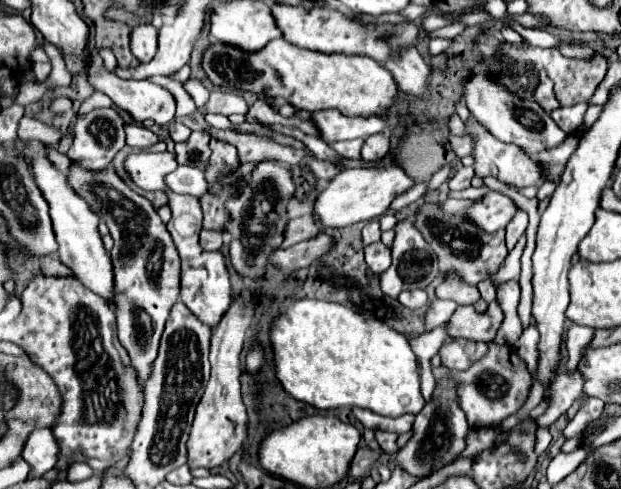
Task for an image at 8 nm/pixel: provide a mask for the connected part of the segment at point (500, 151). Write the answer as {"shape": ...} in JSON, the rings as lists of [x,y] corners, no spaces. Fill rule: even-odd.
{"shape":[[[472,116],[466,120],[466,130],[468,130],[468,134],[474,140],[472,158],[474,158],[474,172],[476,172],[476,176],[480,176],[480,178],[484,178],[484,176],[496,176],[500,182],[514,184],[518,188],[538,186],[538,184],[544,182],[546,174],[544,174],[542,166],[534,158],[526,156],[526,152],[522,152],[522,148],[518,148],[514,144],[500,142],[498,138],[490,136],[490,132],[486,132],[486,128],[482,128]]]}

